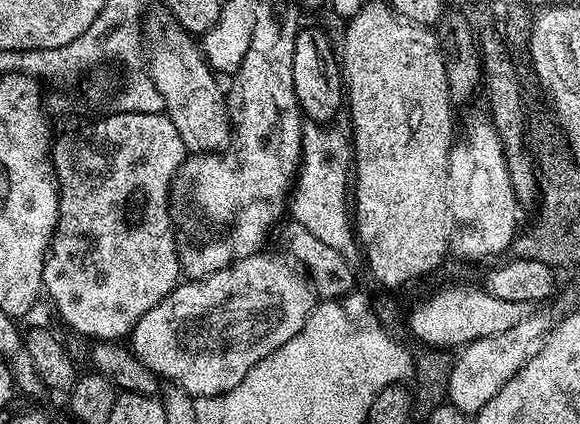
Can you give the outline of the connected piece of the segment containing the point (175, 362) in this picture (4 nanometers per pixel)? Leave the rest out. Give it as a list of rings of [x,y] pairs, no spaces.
[[[264,253],[251,254],[249,258],[238,260],[234,264],[230,264],[205,278],[181,281],[171,294],[166,295],[157,306],[150,308],[150,312],[146,312],[146,316],[142,316],[136,321],[136,326],[133,327],[130,333],[130,341],[132,340],[130,349],[139,358],[142,365],[154,373],[156,378],[163,380],[165,383],[182,387],[185,392],[192,395],[193,399],[217,399],[221,394],[230,392],[235,386],[242,384],[246,372],[250,372],[250,368],[254,368],[254,364],[258,364],[263,358],[270,356],[278,348],[282,348],[282,344],[286,344],[286,340],[298,336],[298,332],[304,327],[306,320],[312,314],[312,307],[317,305],[317,295],[314,293],[307,277],[299,269],[293,268],[283,257],[280,257],[281,259],[275,258],[272,254]]]

